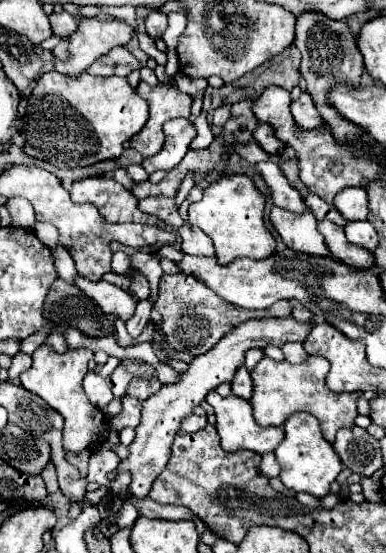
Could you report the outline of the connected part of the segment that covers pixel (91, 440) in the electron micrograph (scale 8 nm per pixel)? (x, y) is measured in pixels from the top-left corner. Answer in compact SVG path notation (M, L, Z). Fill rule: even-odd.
M40 345L34 355L34 363L28 371L20 375L20 383L24 389L30 393L36 393L42 397L52 409L56 409L64 417L64 451L70 451L74 455L82 453L84 449L90 449L96 445L96 441L102 441L102 427L106 425L104 413L94 407L84 389L82 389L82 379L88 373L88 361L92 359L92 351L66 351L64 355L54 353L50 347ZM96 417L98 417L98 433L96 433Z

